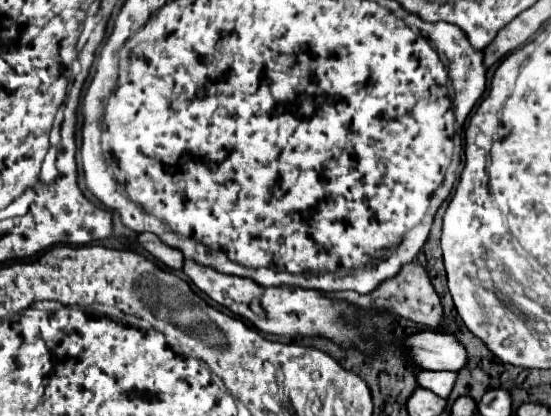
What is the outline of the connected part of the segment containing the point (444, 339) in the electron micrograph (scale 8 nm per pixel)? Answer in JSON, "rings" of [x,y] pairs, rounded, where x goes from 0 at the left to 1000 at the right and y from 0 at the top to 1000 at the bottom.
{"rings":[[[770,793],[740,808],[737,832],[744,837],[744,861],[770,889],[835,894],[849,875],[842,827],[835,827],[820,803]]]}

